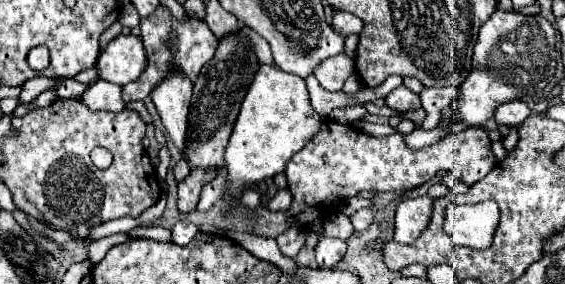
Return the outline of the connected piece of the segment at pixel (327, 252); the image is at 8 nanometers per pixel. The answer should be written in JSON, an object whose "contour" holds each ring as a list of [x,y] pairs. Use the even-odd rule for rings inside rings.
{"contour":[[[322,236],[316,244],[316,266],[318,268],[334,268],[346,254],[346,242],[336,238]]]}

